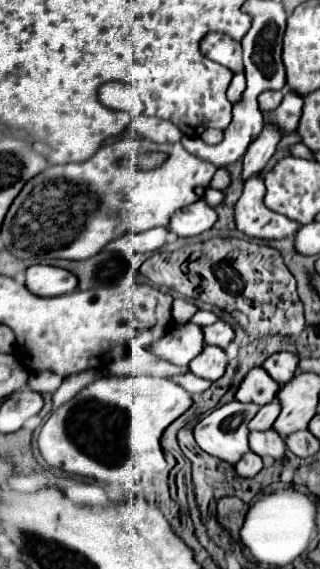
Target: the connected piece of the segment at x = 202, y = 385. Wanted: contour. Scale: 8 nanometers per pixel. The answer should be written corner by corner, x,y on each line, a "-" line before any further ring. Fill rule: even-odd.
188,373
188,375
180,375
180,377
172,377
172,381
176,381
178,385
182,385
188,393
204,393
212,383
210,381
206,381
206,379
200,379
200,377
196,377
196,375
192,375
192,373

